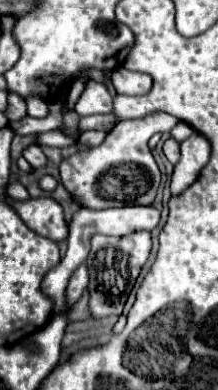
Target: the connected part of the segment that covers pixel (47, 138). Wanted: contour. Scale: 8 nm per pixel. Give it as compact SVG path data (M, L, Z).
M53 130L53 132L39 134L37 144L45 144L45 146L57 146L57 148L67 148L67 146L75 146L77 142L75 142L71 136L65 136L63 132Z

